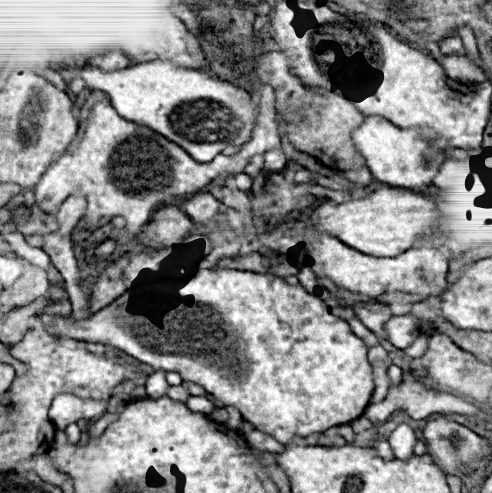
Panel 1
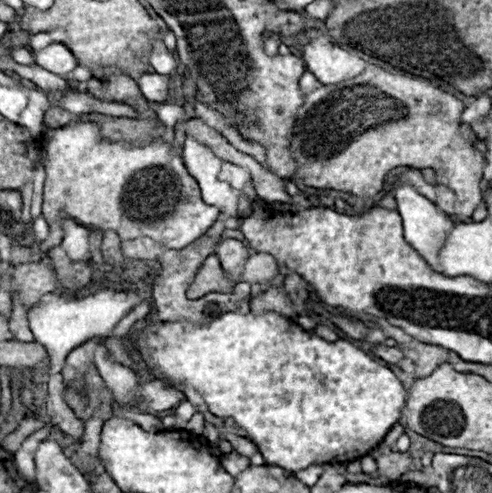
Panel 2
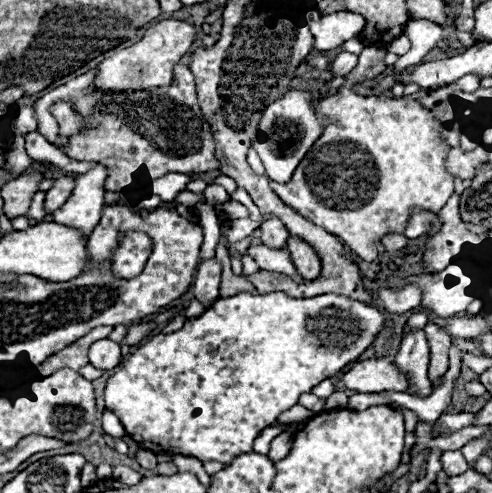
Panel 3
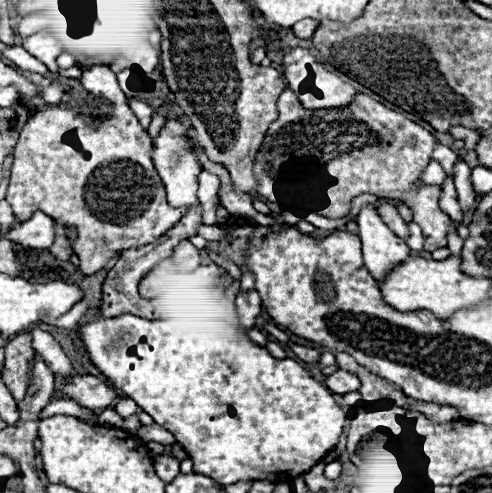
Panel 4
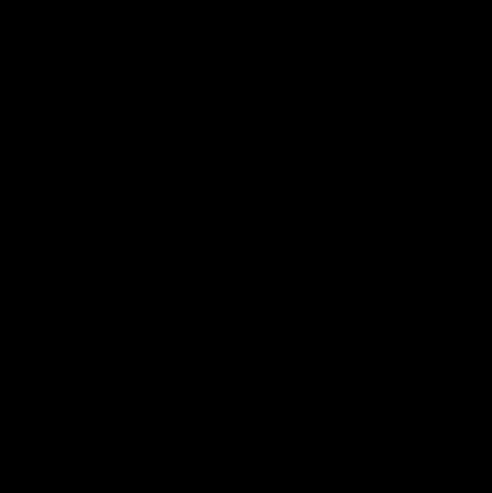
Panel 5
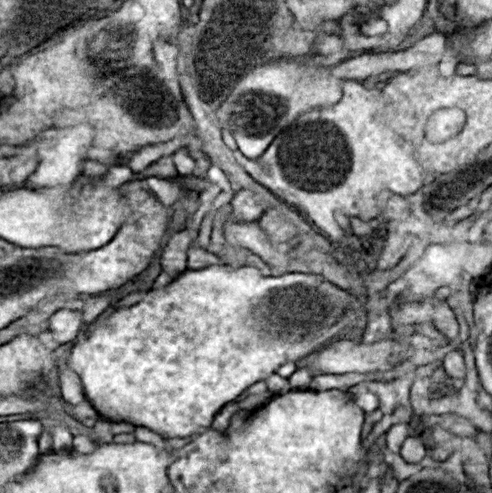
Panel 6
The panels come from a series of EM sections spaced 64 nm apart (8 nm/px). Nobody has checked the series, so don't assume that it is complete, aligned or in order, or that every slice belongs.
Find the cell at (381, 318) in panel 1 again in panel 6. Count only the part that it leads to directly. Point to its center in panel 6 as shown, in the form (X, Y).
(93, 308)

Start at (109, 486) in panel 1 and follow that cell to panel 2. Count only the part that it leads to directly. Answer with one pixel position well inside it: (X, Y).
(177, 467)

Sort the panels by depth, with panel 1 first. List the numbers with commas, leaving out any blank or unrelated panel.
1, 6, 3, 4, 2

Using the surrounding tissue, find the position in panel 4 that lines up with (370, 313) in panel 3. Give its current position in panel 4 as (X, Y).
(83, 329)

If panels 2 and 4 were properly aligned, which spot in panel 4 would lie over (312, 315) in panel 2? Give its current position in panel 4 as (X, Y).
(261, 330)

